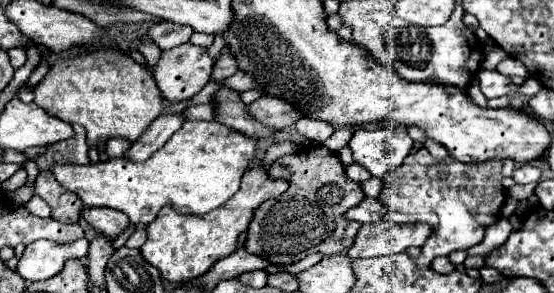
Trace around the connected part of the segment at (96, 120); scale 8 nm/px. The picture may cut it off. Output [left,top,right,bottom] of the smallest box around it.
[33,48,165,146]

